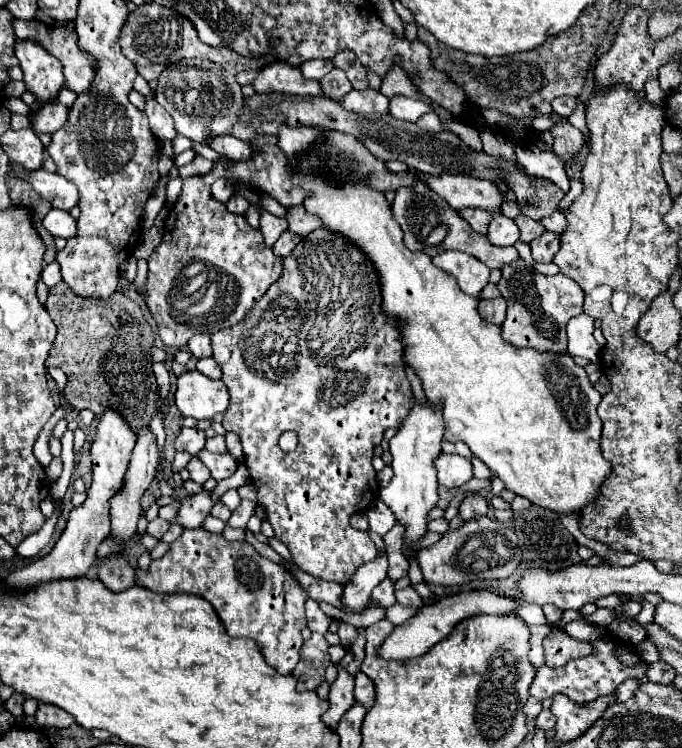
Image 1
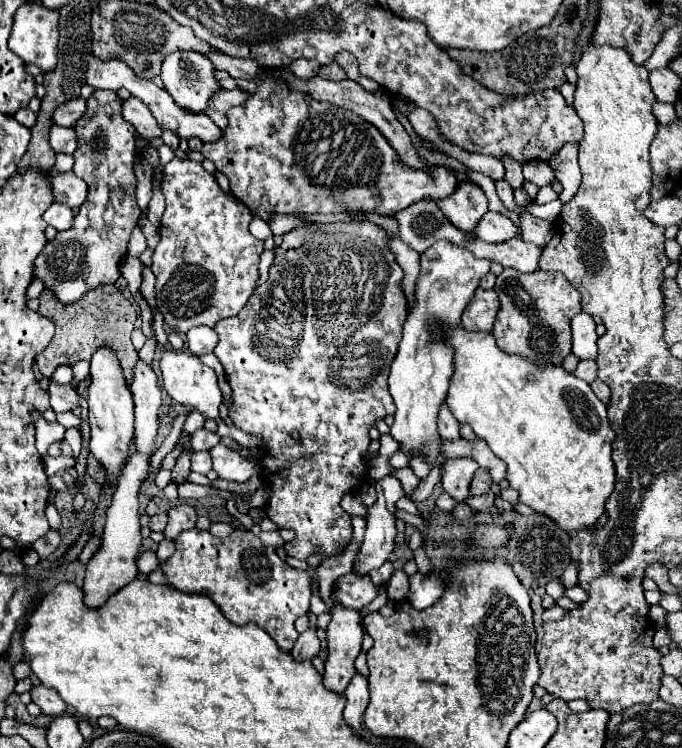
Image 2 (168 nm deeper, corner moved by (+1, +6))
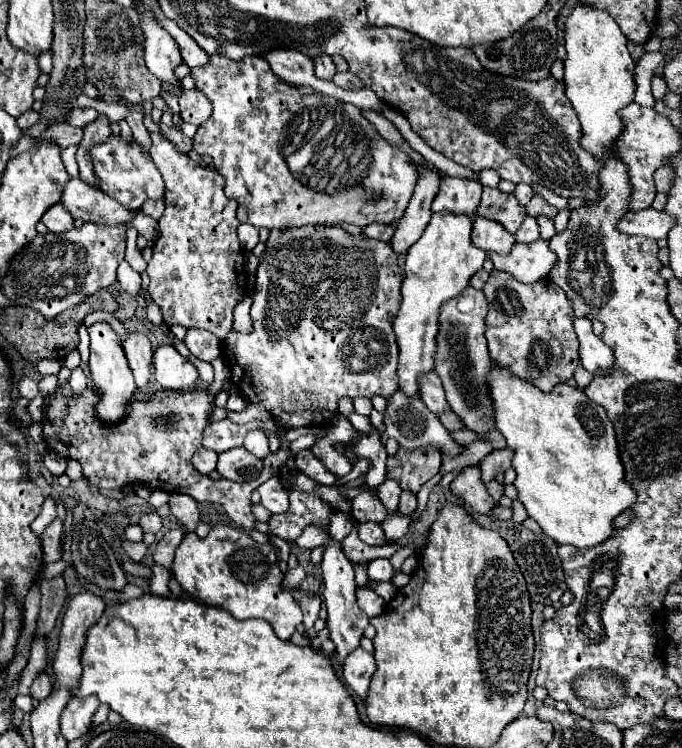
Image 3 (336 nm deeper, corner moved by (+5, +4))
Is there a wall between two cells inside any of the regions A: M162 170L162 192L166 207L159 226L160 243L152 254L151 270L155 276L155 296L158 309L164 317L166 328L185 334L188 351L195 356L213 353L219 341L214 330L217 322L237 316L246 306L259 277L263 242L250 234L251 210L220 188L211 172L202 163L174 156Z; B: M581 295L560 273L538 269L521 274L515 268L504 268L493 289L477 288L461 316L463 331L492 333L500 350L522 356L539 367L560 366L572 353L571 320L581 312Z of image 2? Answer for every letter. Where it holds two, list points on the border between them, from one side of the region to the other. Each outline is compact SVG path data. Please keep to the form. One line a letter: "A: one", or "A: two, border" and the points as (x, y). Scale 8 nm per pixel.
A: two, border (213, 328), (207, 325), (198, 325), (192, 327), (185, 334)
B: two, border (493, 288), (499, 302), (499, 308), (492, 324), (492, 332)

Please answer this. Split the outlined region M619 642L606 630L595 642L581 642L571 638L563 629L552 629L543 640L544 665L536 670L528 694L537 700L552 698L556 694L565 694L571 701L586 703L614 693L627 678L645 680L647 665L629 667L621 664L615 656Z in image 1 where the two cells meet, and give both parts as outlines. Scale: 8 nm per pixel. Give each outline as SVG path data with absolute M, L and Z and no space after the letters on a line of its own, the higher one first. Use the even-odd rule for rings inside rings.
M552 629L543 640L544 665L560 668L571 660L596 654L592 643L571 638L563 629Z
M606 630L602 637L592 642L596 648L596 654L589 657L571 660L560 668L550 668L547 665L541 666L536 670L533 683L530 685L528 694L537 700L552 698L556 694L565 694L571 698L571 701L577 703L586 703L595 699L614 693L620 684L625 682L627 678L640 678L645 680L647 665L645 663L639 666L629 667L621 664L615 656L615 649L619 642L614 636Z

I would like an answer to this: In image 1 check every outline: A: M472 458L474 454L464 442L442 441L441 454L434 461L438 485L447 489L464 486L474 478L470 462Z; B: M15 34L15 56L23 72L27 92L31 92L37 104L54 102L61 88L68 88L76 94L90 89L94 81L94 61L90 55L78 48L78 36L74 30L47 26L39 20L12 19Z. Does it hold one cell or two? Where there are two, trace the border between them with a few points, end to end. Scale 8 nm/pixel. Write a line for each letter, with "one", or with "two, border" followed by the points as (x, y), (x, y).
A: two, border (442, 451), (462, 455), (469, 461)
B: two, border (16, 42), (26, 39), (38, 42), (54, 55), (60, 61), (64, 86)

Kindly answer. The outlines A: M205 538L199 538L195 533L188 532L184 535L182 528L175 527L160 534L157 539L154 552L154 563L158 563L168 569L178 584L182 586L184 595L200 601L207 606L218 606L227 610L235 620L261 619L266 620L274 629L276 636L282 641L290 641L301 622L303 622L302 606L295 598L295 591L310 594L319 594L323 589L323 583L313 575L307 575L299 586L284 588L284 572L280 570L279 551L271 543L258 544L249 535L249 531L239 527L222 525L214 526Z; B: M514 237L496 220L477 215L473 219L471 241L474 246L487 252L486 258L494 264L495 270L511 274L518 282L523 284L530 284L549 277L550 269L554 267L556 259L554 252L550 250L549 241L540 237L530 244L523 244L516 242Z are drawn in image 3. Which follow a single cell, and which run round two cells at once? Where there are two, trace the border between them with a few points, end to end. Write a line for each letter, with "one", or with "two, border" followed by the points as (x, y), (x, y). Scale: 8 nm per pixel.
A: two, border (185, 535), (174, 552), (170, 571)
B: two, border (515, 241), (505, 253), (492, 250), (487, 253)

